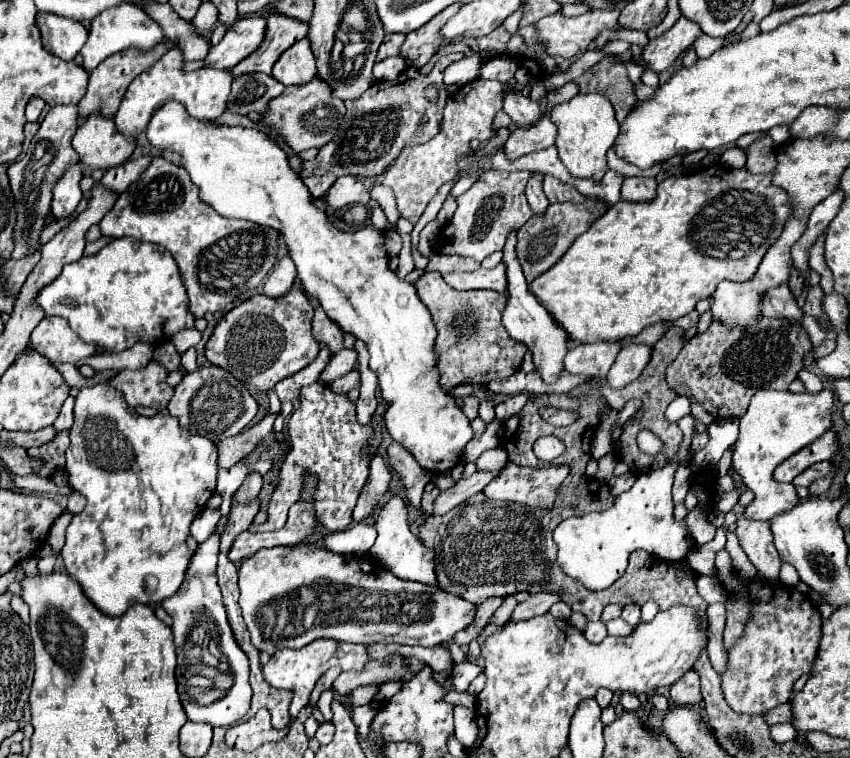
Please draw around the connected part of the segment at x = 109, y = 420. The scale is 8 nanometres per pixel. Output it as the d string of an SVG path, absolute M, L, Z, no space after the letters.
M95 384L95 386L89 386L89 388L81 388L79 394L75 396L73 414L75 414L75 424L73 424L73 428L69 432L71 446L67 448L67 466L65 466L65 472L67 472L69 486L87 498L87 506L85 506L85 510L81 514L73 516L73 520L71 520L69 528L67 528L67 542L65 542L63 550L61 550L65 570L69 574L73 574L73 578L81 584L83 592L87 594L87 598L101 612L105 612L107 616L121 616L129 606L133 606L137 602L141 602L141 604L159 604L159 602L163 602L165 598L173 596L179 590L179 586L185 580L185 572L189 568L189 562L191 562L191 558L195 554L193 550L187 548L185 538L189 536L189 526L191 526L193 518L205 508L209 496L215 490L217 448L215 448L215 444L209 438L205 438L205 436L193 436L193 434L189 434L189 430L179 428L179 422L167 410L157 412L153 418L143 418L143 416L135 414L125 404L123 394L119 390L115 390L113 386L109 386L109 384Z

